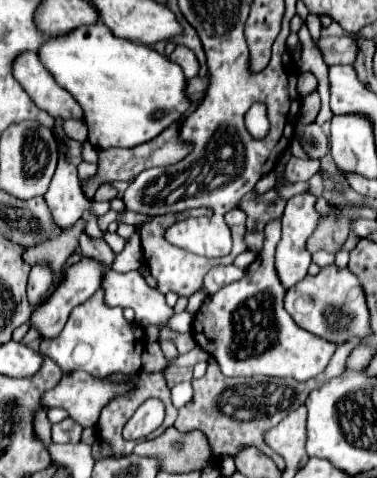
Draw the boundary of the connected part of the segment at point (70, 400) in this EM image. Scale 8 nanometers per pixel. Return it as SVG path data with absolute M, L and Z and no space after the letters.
M88 373L64 375L52 391L42 397L44 407L64 407L82 427L94 427L100 409L116 395L122 395L130 385L114 385L108 379L92 377Z

